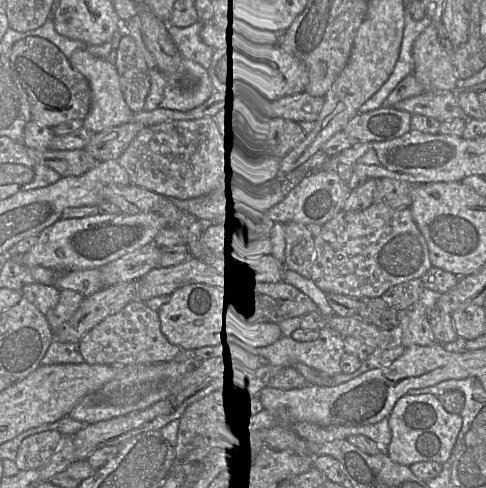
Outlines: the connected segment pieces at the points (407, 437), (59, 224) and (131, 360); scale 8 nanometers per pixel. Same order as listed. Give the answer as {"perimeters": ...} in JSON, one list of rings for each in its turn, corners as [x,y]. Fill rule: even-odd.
{"perimeters":[[[[406,394],[396,402],[388,423],[392,438],[386,453],[392,461],[409,467],[425,461],[445,463],[461,430],[462,418],[460,414],[447,412],[433,394]]],[[[152,212],[99,213],[83,218],[61,218],[39,234],[37,243],[24,254],[22,264],[26,267],[41,266],[62,272],[101,268],[127,253],[153,243],[157,233],[166,227],[166,219]]],[[[131,301],[120,311],[102,320],[78,342],[80,353],[90,364],[151,364],[173,360],[181,348],[170,343],[161,332],[158,311],[145,302]]]]}

